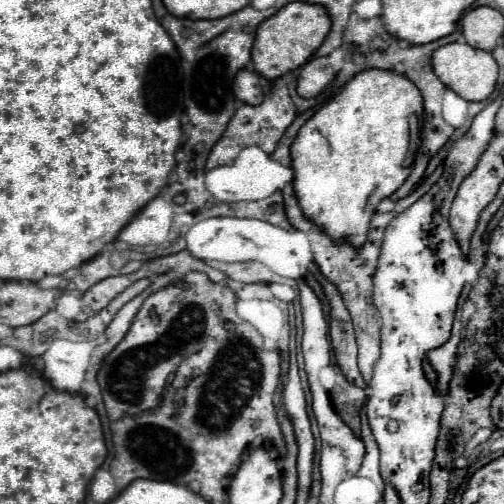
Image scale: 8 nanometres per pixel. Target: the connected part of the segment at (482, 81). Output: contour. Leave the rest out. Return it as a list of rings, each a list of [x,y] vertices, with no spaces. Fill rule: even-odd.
[[[453,42],[437,48],[433,52],[433,70],[435,76],[453,92],[463,96],[465,100],[487,100],[495,90],[497,82],[497,62],[487,50],[471,48],[465,42]]]

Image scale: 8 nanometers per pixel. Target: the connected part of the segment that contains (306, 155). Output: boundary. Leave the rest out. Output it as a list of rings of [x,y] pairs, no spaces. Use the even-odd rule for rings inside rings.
[[[367,68],[355,74],[339,90],[339,94],[321,110],[317,110],[299,130],[299,136],[291,146],[295,194],[305,216],[319,224],[335,242],[351,242],[355,248],[359,248],[367,240],[369,220],[377,210],[377,204],[391,196],[409,176],[415,158],[407,120],[409,114],[423,114],[423,98],[419,88],[407,80],[407,76],[395,70]]]

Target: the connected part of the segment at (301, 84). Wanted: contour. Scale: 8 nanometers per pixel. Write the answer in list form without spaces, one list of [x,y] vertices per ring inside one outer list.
[[[311,58],[299,74],[297,94],[301,98],[315,98],[333,80],[333,68],[327,58]]]

